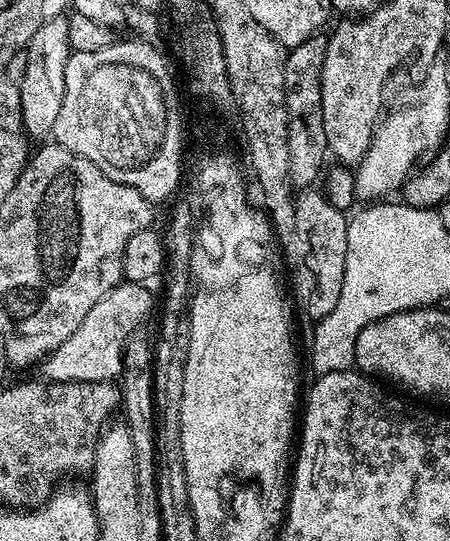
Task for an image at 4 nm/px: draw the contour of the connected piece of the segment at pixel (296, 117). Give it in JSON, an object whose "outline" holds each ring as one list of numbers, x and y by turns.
{"outline":[[317,34,306,42,289,49,286,66,283,70,283,111,288,120,288,145,292,155,292,165,288,171,291,183,308,186,319,174,324,158,328,156,324,119,322,118,322,62,325,61,328,36]]}

